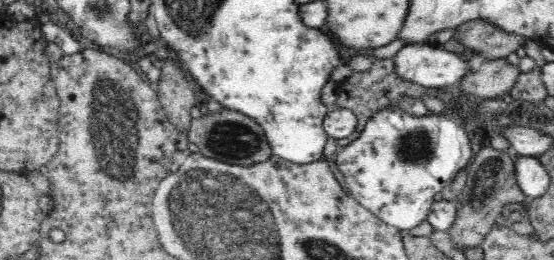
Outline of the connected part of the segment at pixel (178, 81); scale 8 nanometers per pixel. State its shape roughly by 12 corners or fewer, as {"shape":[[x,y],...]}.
{"shape":[[167,59],[156,84],[166,119],[188,141],[195,95]]}

